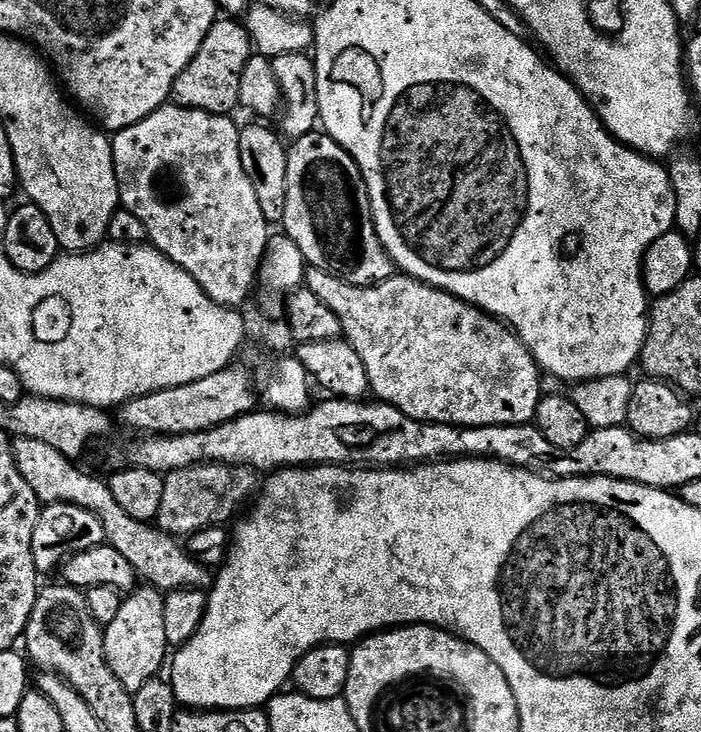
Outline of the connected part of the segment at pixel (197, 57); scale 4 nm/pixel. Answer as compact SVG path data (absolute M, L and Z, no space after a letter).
M218 18L202 42L202 50L194 54L194 62L178 74L172 87L171 99L179 107L209 112L215 116L228 116L240 108L242 70L254 55L253 40L245 25L236 18Z

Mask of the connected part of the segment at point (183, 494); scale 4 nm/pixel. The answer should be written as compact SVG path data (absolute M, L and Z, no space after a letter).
M199 464L169 472L164 476L162 506L158 506L154 523L177 538L187 538L203 528L227 525L227 520L253 499L258 488L256 479L253 469L238 468L234 464Z

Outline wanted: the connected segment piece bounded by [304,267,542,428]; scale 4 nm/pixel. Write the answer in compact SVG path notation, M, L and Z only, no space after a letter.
M309 267L304 276L304 284L307 292L314 294L314 298L318 298L318 302L326 302L326 306L330 306L330 310L334 310L334 314L338 314L338 322L340 323L343 339L347 340L350 346L354 346L355 352L358 353L358 358L362 358L362 366L366 366L366 374L370 378L371 395L377 401L392 404L398 410L402 410L402 414L406 414L415 420L434 422L435 424L453 424L454 426L466 426L469 428L470 426L532 424L535 421L538 402L542 395L542 389L540 389L542 369L530 354L528 347L516 337L516 333L507 327L504 321L488 315L487 312L484 312L481 308L474 307L473 304L467 304L465 300L458 299L454 294L444 291L443 288L435 288L429 284L422 283L421 280L414 279L413 276L405 276L403 274L393 274L390 279L384 280L380 284L363 288L362 286L354 286L350 282L336 280L322 270Z

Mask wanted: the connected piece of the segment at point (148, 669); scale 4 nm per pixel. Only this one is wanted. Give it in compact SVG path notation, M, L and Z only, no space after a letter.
M140 586L127 593L122 602L122 610L118 610L118 618L104 628L104 649L106 662L122 682L122 690L135 694L146 686L146 682L157 679L161 675L160 667L165 667L170 656L166 642L166 626L162 626L162 606L164 596L157 588Z

